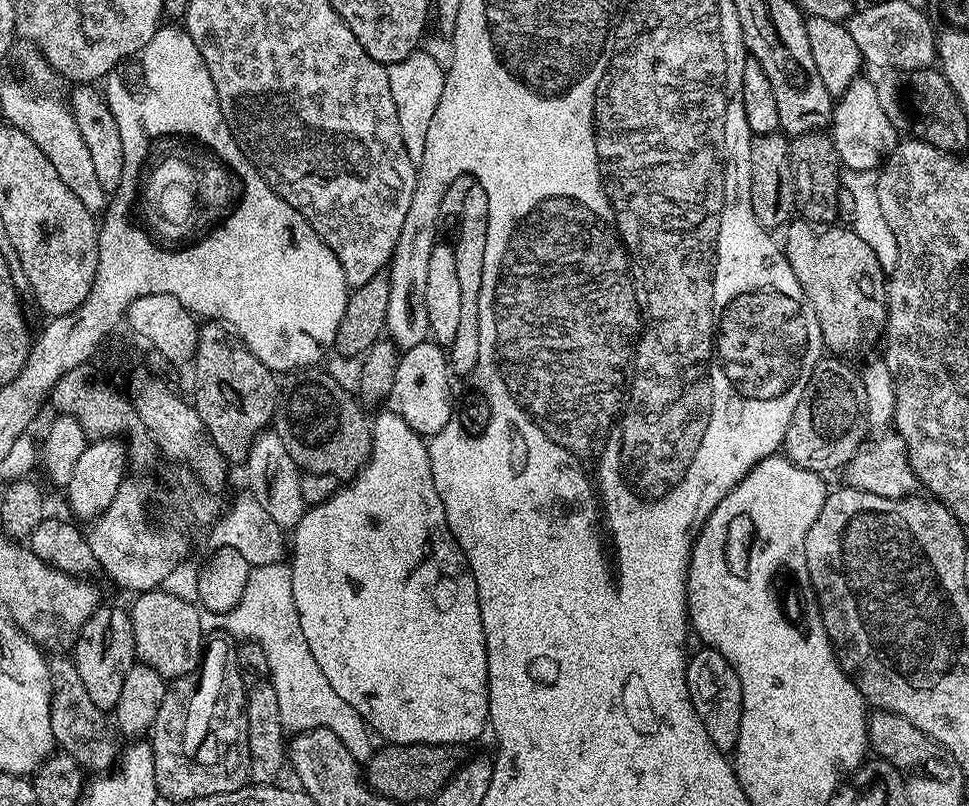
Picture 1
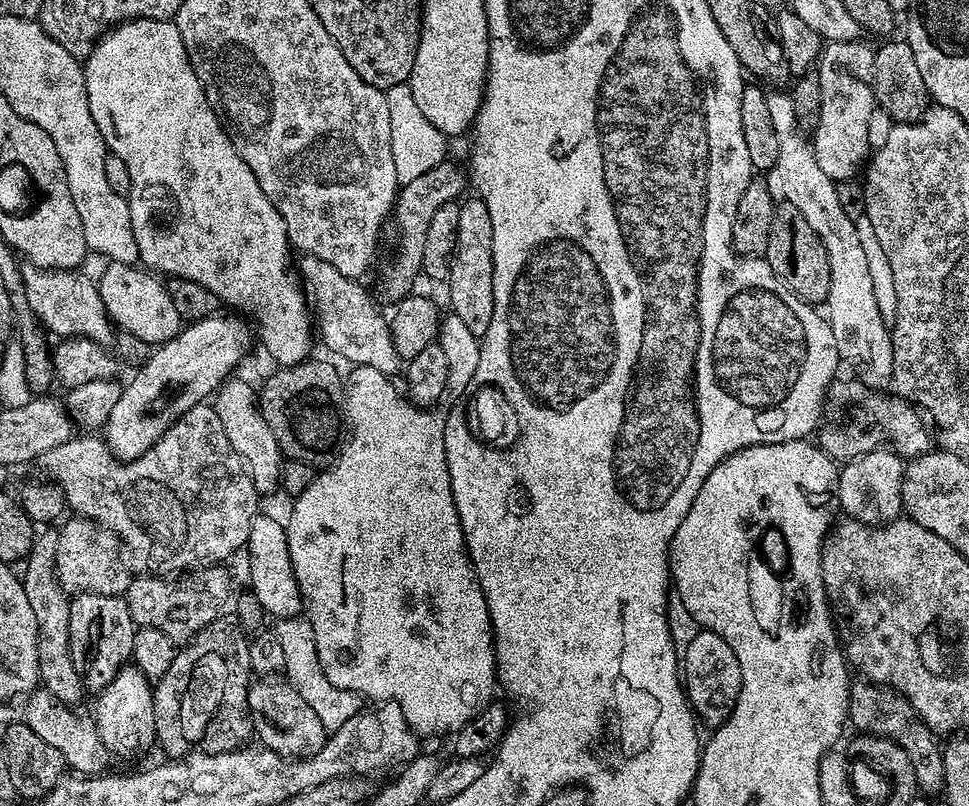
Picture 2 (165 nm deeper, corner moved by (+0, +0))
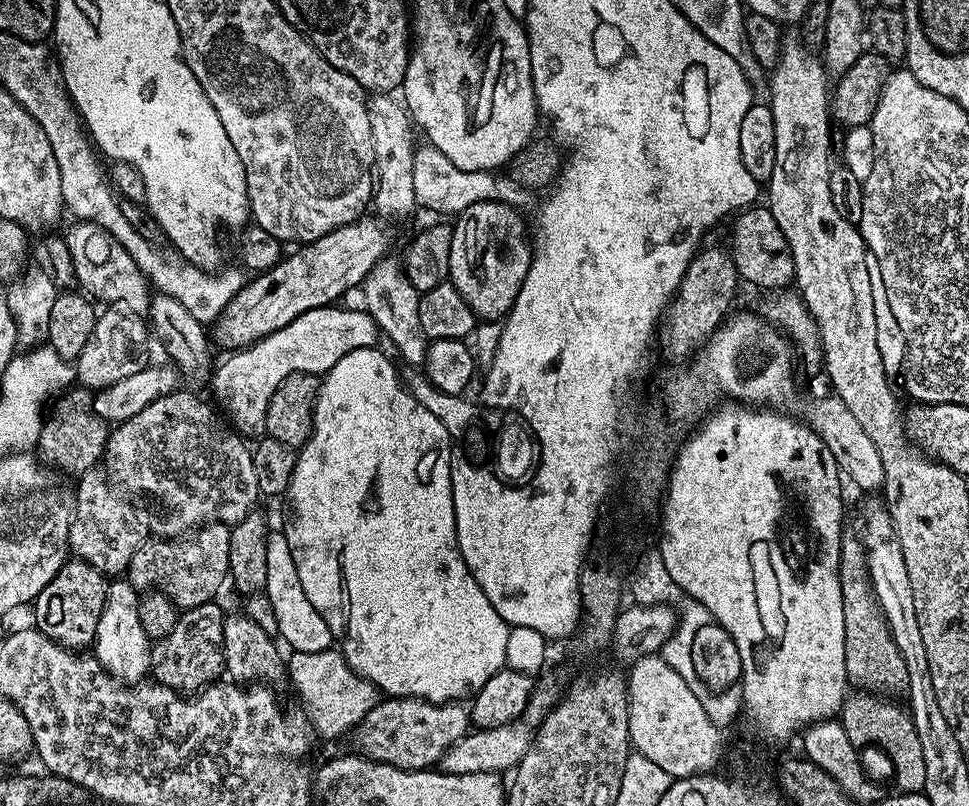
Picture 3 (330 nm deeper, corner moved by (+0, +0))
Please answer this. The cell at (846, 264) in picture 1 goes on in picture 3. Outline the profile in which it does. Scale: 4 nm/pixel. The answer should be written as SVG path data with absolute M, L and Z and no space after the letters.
M749 206L743 209L732 222L730 255L736 267L737 277L743 283L745 280L756 288L787 289L796 278L794 258L790 254L790 246L778 222L774 222L774 214L770 214L766 206Z

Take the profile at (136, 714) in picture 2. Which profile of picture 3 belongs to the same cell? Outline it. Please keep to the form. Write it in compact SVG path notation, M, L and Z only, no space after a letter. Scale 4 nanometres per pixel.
M116 578L109 583L106 606L102 610L102 618L98 618L98 634L94 645L97 662L119 680L129 686L141 683L152 671L153 640L142 628L140 617L141 597L133 584L127 579Z

